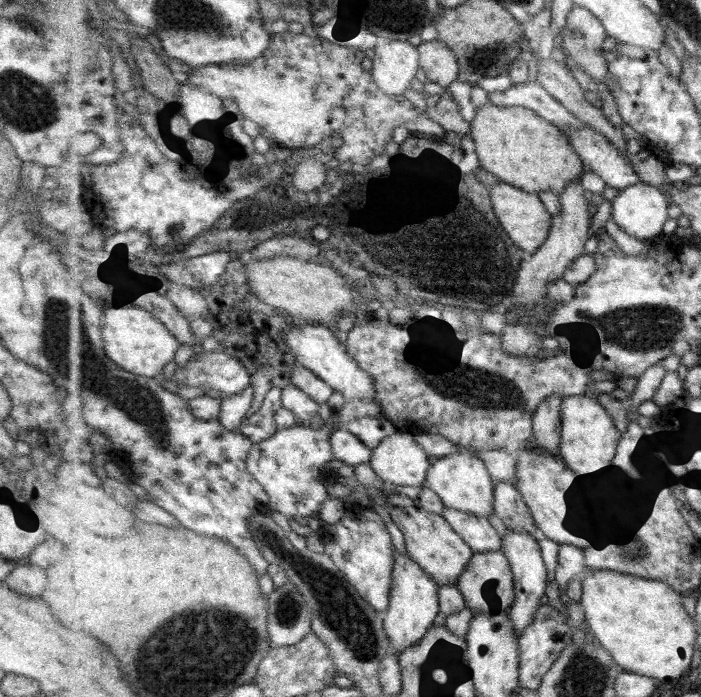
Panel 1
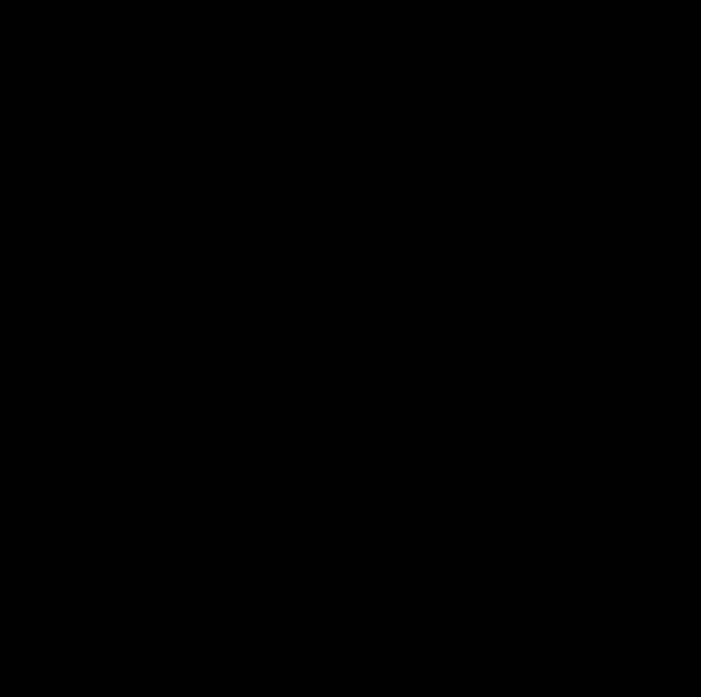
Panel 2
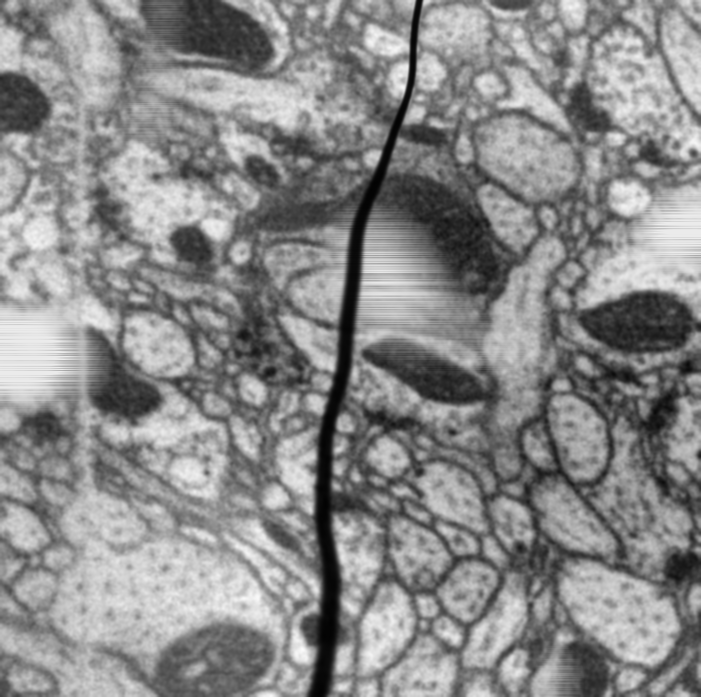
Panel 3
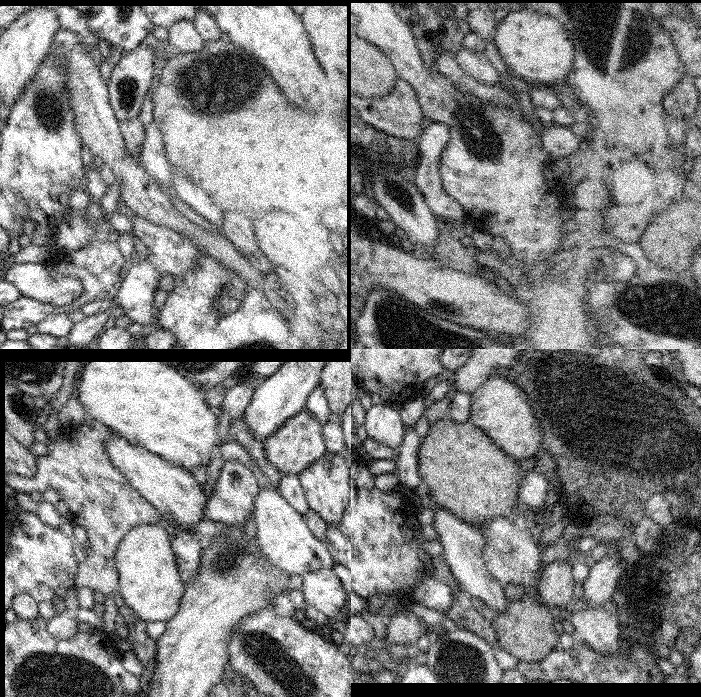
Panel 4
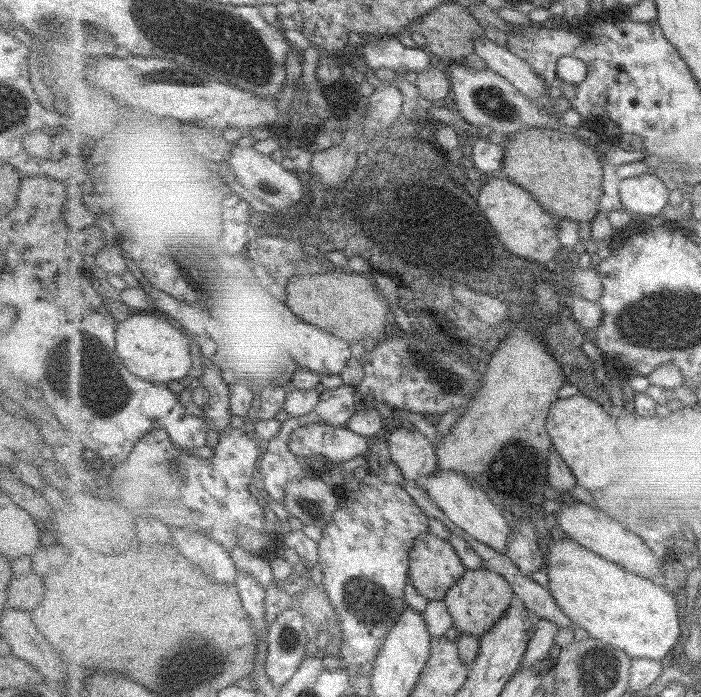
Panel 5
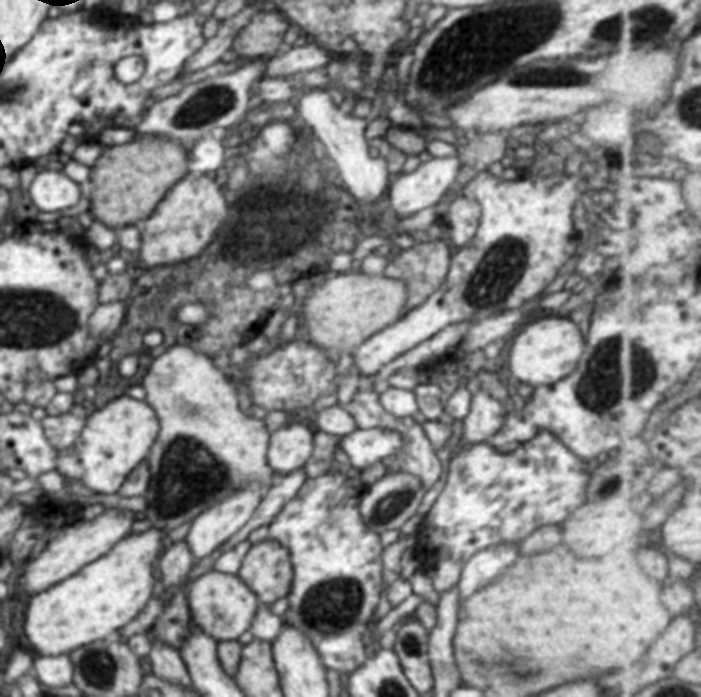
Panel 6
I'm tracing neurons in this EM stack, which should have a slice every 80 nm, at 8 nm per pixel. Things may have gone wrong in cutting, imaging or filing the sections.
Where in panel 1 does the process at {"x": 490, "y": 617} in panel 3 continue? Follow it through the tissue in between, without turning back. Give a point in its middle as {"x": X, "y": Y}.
{"x": 523, "y": 551}

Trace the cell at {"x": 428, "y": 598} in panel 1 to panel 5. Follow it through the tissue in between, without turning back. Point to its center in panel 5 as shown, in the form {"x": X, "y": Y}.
{"x": 399, "y": 668}

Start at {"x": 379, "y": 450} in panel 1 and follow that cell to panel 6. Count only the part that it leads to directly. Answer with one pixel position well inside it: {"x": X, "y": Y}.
{"x": 288, "y": 446}

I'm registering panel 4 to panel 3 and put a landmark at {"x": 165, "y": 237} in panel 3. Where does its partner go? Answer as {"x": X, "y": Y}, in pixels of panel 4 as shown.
{"x": 510, "y": 157}

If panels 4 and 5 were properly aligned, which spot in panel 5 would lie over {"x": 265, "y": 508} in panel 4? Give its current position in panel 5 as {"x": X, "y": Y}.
{"x": 493, "y": 524}

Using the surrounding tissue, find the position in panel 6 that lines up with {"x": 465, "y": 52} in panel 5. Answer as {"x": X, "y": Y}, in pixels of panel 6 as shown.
{"x": 235, "y": 52}

